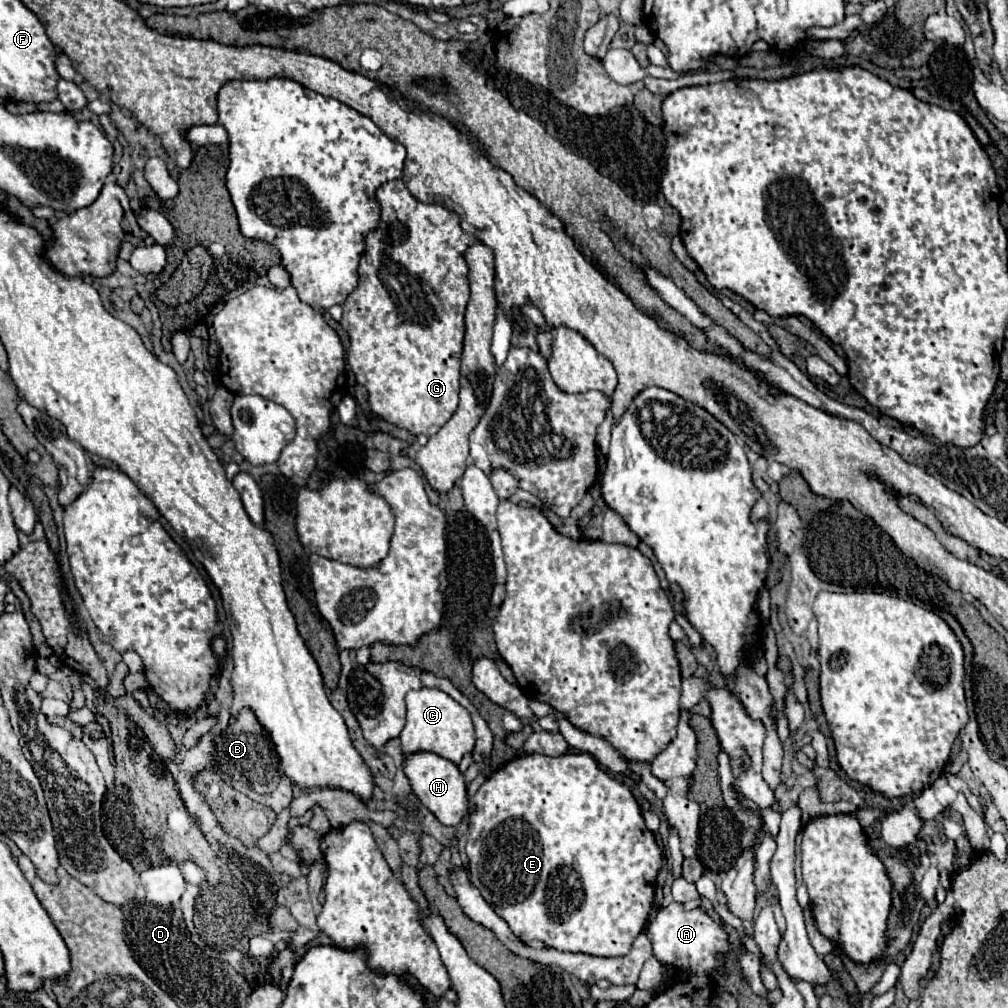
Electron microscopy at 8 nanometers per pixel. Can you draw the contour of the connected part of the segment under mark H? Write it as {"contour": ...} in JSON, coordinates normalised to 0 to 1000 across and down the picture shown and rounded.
{"contour":[[[424,745],[406,749],[402,753],[402,769],[408,775],[408,781],[410,781],[410,787],[414,789],[414,793],[436,813],[438,818],[453,820],[461,811],[465,811],[469,801],[467,801],[461,771],[455,765],[455,761],[451,757],[447,757],[445,753],[439,753],[432,747],[424,747]]]}

